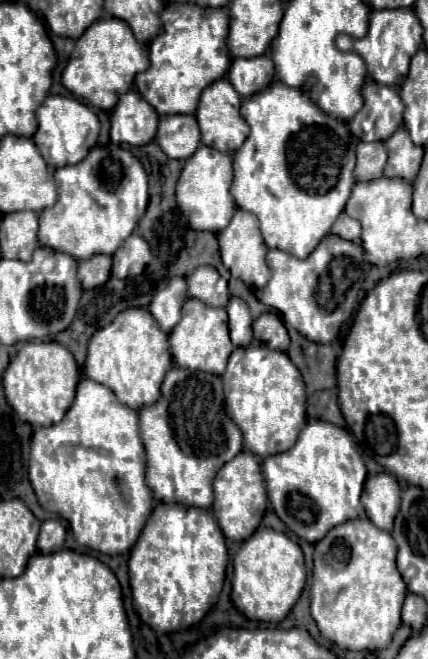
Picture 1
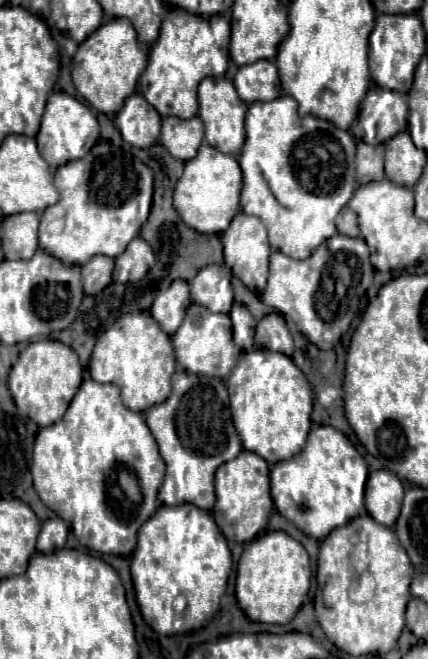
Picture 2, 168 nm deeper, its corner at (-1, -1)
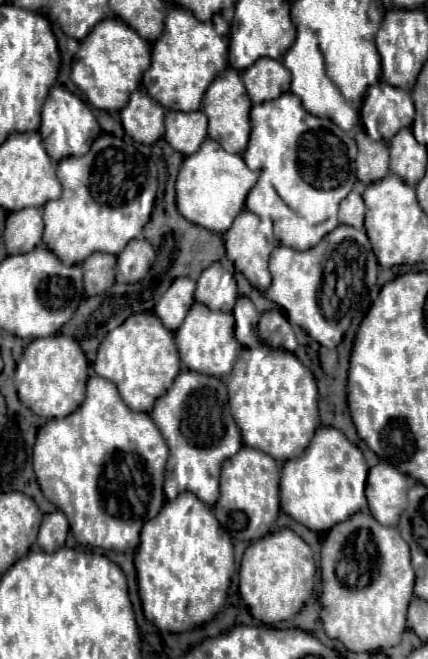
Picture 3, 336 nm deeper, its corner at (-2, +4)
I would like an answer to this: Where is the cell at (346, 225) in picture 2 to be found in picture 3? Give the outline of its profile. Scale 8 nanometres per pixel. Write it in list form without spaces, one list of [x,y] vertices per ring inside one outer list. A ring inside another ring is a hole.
[[[354,189],[340,203],[338,221],[344,223],[344,225],[350,225],[354,229],[362,229],[362,225],[364,225],[364,201],[362,201],[362,195],[360,195],[360,189]]]

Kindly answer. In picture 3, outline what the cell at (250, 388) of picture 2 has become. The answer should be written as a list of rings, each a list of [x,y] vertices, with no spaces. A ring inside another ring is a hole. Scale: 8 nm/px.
[[[268,345],[244,349],[226,385],[230,413],[240,427],[244,445],[260,449],[278,461],[304,453],[318,425],[318,389],[312,371],[294,353]]]

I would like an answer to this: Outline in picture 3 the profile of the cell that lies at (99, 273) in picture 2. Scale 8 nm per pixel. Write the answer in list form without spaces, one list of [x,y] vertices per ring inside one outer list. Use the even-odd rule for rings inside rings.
[[[94,253],[92,257],[88,257],[88,261],[82,263],[86,293],[98,295],[108,291],[114,283],[114,267],[116,267],[116,257],[108,253]]]

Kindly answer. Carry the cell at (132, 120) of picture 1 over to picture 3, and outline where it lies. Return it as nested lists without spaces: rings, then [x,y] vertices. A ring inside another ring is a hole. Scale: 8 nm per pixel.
[[[136,89],[132,93],[120,119],[126,133],[142,145],[152,145],[164,135],[164,107],[152,101],[144,89]]]

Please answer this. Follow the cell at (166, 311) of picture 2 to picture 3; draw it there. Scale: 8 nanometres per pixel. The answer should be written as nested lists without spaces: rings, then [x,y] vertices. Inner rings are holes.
[[[188,277],[174,279],[170,289],[160,297],[160,301],[154,307],[164,327],[168,327],[170,331],[176,331],[182,325],[188,309],[194,303],[194,289],[196,289],[196,281]]]

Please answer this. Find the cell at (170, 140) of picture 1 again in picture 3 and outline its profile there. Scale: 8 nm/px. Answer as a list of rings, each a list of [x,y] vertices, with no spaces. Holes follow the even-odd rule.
[[[168,111],[166,113],[166,135],[164,139],[182,155],[192,155],[200,149],[202,141],[208,135],[208,119],[202,111],[182,113]]]

